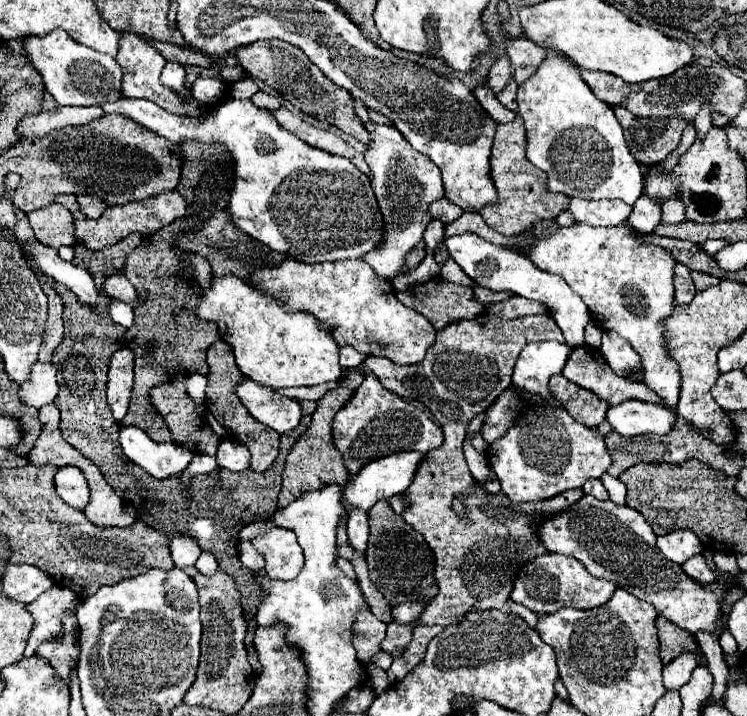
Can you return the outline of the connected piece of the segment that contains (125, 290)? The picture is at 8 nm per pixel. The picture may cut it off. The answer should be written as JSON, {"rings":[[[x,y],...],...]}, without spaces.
{"rings":[[[121,275],[107,277],[105,291],[111,293],[111,297],[117,297],[125,303],[135,303],[139,299],[139,295],[135,293],[135,287],[131,285],[131,281],[127,281],[127,277],[121,277]]]}

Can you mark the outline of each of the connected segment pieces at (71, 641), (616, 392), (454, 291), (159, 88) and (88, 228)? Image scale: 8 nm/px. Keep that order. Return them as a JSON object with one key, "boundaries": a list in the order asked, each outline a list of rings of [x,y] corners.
{"boundaries":[[[[67,613],[63,617],[65,635],[55,641],[47,641],[39,645],[37,653],[47,657],[51,665],[55,667],[57,675],[69,685],[69,671],[77,663],[79,657],[79,641],[77,641],[77,617],[73,613]]],[[[581,345],[581,347],[573,349],[573,353],[571,353],[571,357],[567,359],[567,365],[565,365],[565,369],[563,369],[563,375],[565,375],[571,383],[575,383],[575,385],[579,385],[579,387],[583,387],[583,389],[593,391],[599,399],[607,401],[611,407],[613,407],[613,405],[619,405],[619,403],[623,403],[623,401],[631,401],[631,399],[639,399],[639,401],[663,405],[663,401],[659,401],[659,397],[655,397],[655,393],[651,393],[651,389],[647,389],[647,385],[643,385],[643,383],[633,383],[633,381],[627,381],[627,379],[615,375],[615,373],[611,371],[611,367],[607,365],[607,361],[599,355],[599,351],[591,349],[589,345]]],[[[443,277],[397,293],[397,299],[405,307],[423,313],[435,329],[443,329],[451,321],[473,319],[485,309],[485,305],[475,299],[471,287],[449,283]]],[[[123,31],[121,39],[119,39],[119,53],[115,59],[123,71],[123,89],[121,89],[123,97],[143,97],[143,99],[157,103],[165,111],[171,111],[177,115],[197,115],[199,113],[199,103],[193,97],[189,97],[189,101],[185,101],[181,95],[177,95],[171,89],[161,85],[159,75],[161,75],[161,67],[165,67],[167,59],[161,53],[157,53],[157,49],[153,45],[149,45],[149,41],[145,37],[139,37],[137,33],[131,33],[131,31]]],[[[165,191],[155,197],[147,197],[143,201],[133,201],[133,203],[119,205],[119,207],[109,207],[103,213],[103,217],[99,217],[97,221],[93,221],[93,219],[75,221],[75,233],[77,233],[77,239],[81,245],[85,245],[93,251],[99,251],[109,245],[115,245],[117,241],[125,239],[129,233],[135,233],[135,231],[143,233],[143,235],[151,235],[183,215],[185,215],[185,199],[177,191]]]]}

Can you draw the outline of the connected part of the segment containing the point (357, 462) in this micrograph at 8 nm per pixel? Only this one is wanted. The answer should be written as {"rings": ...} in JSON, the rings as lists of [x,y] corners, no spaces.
{"rings":[[[365,373],[355,395],[333,417],[333,441],[343,455],[349,477],[363,465],[395,451],[433,451],[443,445],[443,431],[417,407],[411,407],[397,393],[389,393],[373,373]]]}

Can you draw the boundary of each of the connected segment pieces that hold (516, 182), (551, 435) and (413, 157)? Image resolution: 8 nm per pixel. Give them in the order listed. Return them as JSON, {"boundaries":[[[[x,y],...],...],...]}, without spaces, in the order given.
{"boundaries":[[[[517,115],[513,123],[505,123],[497,127],[493,153],[491,153],[491,179],[497,189],[499,201],[495,205],[485,205],[479,213],[491,229],[511,237],[527,227],[531,227],[539,219],[555,219],[561,211],[567,209],[571,197],[563,197],[563,193],[547,193],[547,177],[541,169],[535,169],[531,161],[527,161],[527,135],[523,129],[523,119]]],[[[549,403],[549,407],[545,407],[545,409],[537,407],[535,411],[529,413],[529,415],[523,415],[515,423],[515,427],[511,427],[499,441],[489,445],[487,459],[489,459],[493,471],[497,473],[499,481],[501,481],[501,491],[511,501],[517,501],[517,503],[541,501],[541,499],[549,499],[549,497],[553,497],[561,491],[567,491],[567,489],[573,489],[573,487],[583,487],[583,481],[587,481],[587,479],[599,479],[601,477],[601,483],[609,491],[609,499],[617,505],[627,505],[625,485],[619,479],[615,479],[605,472],[607,467],[611,465],[611,457],[609,457],[609,451],[603,443],[603,437],[595,429],[589,429],[589,427],[577,423],[571,415],[567,415],[567,411],[563,411],[555,403]]],[[[355,101],[355,111],[371,135],[365,161],[371,169],[371,185],[383,213],[383,241],[371,253],[365,253],[359,259],[367,261],[371,267],[375,267],[375,273],[379,273],[379,277],[389,281],[403,269],[407,253],[415,249],[423,239],[423,233],[433,219],[429,205],[443,197],[443,181],[439,167],[431,163],[429,157],[415,151],[395,127],[369,123],[367,109],[359,101]]]]}

